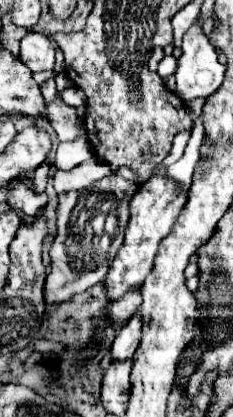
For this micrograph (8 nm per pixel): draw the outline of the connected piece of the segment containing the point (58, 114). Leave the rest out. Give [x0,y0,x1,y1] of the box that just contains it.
[43,93,79,141]

